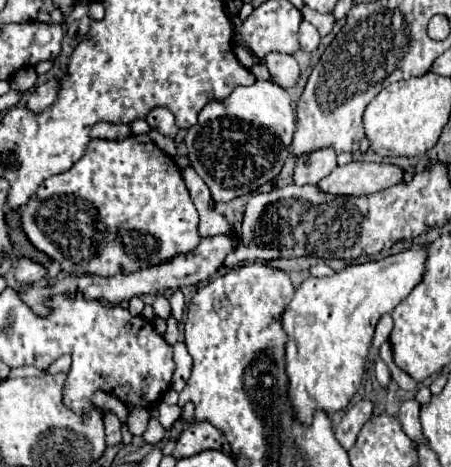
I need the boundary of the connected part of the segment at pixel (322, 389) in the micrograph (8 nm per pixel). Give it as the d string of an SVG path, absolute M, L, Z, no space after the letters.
M414 245L410 251L390 255L380 261L370 261L364 265L350 265L332 277L308 277L296 287L296 293L288 307L284 309L280 323L288 335L286 343L286 375L288 375L288 401L294 419L308 427L314 413L320 409L324 413L342 411L360 387L368 349L372 345L372 335L378 319L408 297L412 287L422 279L424 273L426 247Z

